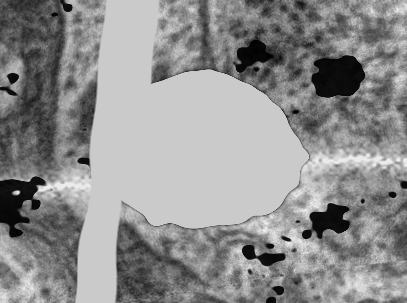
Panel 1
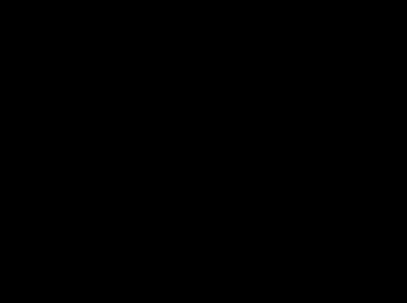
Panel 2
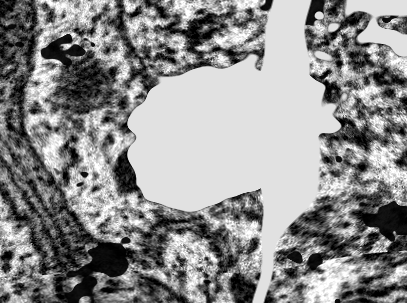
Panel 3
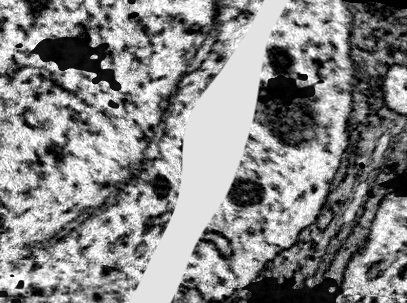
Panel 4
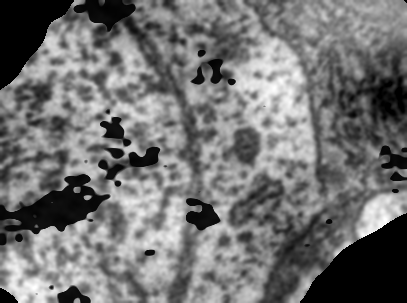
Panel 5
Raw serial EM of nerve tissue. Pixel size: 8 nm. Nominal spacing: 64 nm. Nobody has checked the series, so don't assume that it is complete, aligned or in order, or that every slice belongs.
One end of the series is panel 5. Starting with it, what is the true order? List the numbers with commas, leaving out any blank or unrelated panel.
5, 4, 1, 3

